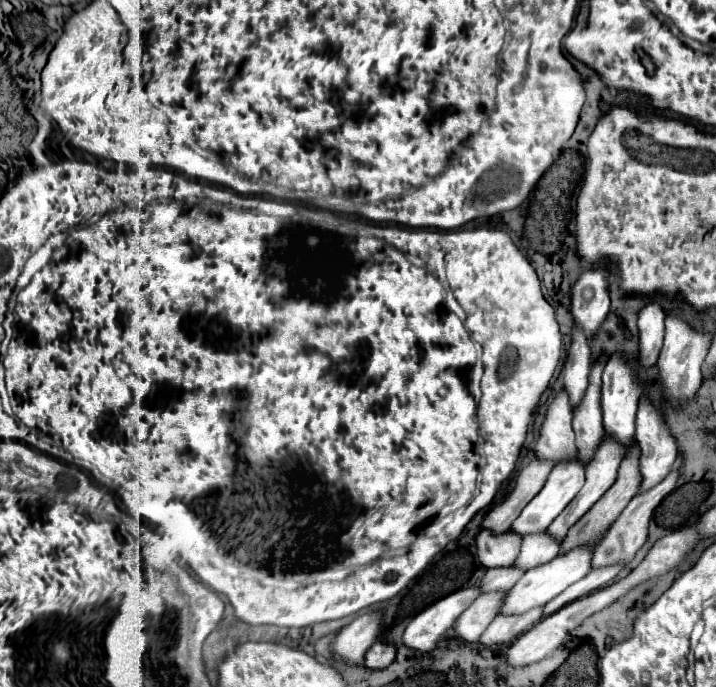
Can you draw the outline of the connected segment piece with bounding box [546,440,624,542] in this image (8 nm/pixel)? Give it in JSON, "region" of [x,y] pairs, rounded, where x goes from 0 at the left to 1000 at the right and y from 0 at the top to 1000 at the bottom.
{"region":[[[841,640],[841,649],[830,661],[830,672],[824,672],[824,678],[818,681],[818,705],[791,737],[791,742],[785,742],[785,748],[765,766],[763,774],[768,777],[768,783],[785,789],[796,766],[802,766],[846,719],[846,713],[860,702],[860,687],[869,664],[872,658],[866,655],[863,643]]]}

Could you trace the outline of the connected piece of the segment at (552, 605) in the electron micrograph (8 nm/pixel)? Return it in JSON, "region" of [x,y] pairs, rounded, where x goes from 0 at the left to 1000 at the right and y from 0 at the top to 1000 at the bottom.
{"region":[[[849,824],[849,827],[827,830],[818,841],[813,841],[813,844],[807,844],[804,850],[793,853],[785,865],[779,865],[779,868],[771,870],[765,879],[760,879],[760,885],[757,885],[757,888],[760,888],[760,897],[768,897],[768,894],[779,891],[782,885],[788,885],[791,879],[796,879],[796,876],[802,876],[802,873],[807,873],[807,870],[816,870],[818,865],[824,865],[824,862],[830,862],[830,859],[846,853],[849,847],[855,847],[855,844],[863,838],[866,830],[869,830],[869,824]]]}

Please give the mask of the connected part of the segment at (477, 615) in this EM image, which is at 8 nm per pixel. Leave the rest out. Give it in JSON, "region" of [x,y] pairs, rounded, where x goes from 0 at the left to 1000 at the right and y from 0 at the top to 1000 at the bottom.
{"region":[[[693,862],[693,865],[676,865],[668,868],[668,873],[659,876],[659,882],[654,882],[634,905],[634,920],[642,932],[659,937],[668,932],[668,926],[673,923],[673,917],[687,905],[687,900],[693,897],[693,885],[696,876],[701,876],[707,862]]]}

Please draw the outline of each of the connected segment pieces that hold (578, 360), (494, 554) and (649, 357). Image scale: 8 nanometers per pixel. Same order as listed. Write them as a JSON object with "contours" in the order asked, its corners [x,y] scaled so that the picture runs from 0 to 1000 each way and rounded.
{"contours":[[[[802,480],[799,504],[793,509],[793,521],[788,530],[788,568],[796,579],[799,594],[807,594],[818,574],[821,544],[824,544],[824,504],[818,489]]],[[[673,771],[665,783],[665,809],[670,824],[676,824],[679,830],[712,824],[723,806],[726,789],[729,783],[715,774],[690,780],[682,771]]],[[[911,437],[902,443],[902,448],[897,448],[891,477],[894,477],[891,530],[897,536],[911,536],[916,530],[927,495],[927,454],[922,451],[919,440]]]]}

